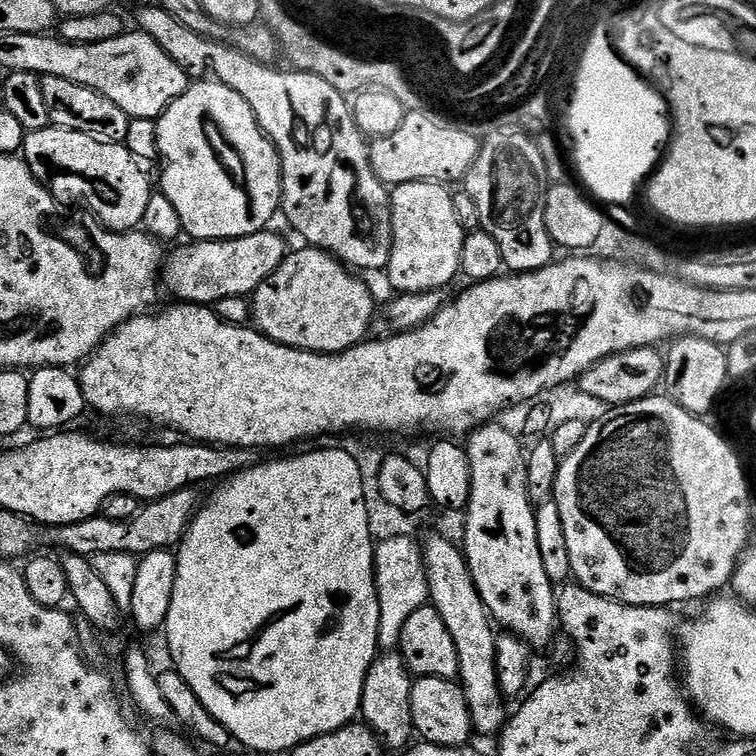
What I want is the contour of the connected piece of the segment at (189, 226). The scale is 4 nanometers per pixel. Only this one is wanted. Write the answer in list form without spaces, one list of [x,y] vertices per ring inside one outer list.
[[[205,78],[193,81],[187,91],[167,107],[160,117],[157,117],[156,129],[158,130],[158,146],[161,157],[160,191],[170,199],[170,202],[177,207],[178,216],[182,219],[185,235],[192,236],[197,240],[232,240],[234,237],[253,236],[255,233],[265,231],[271,224],[272,218],[277,216],[283,203],[283,188],[281,186],[281,160],[275,146],[268,139],[258,126],[254,112],[250,109],[250,104],[242,94],[230,89],[220,80],[215,78]]]

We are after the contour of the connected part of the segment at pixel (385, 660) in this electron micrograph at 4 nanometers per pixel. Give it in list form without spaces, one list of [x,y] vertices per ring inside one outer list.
[[[388,650],[377,655],[376,661],[366,674],[366,682],[362,686],[360,716],[363,723],[367,724],[372,729],[372,733],[380,739],[385,749],[402,748],[404,750],[413,743],[414,729],[410,714],[410,690],[413,679],[406,662],[396,650]]]

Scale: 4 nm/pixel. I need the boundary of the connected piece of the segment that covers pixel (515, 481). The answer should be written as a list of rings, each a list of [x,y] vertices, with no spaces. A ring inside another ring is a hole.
[[[489,422],[475,429],[467,437],[469,440],[468,444],[466,443],[466,451],[472,471],[472,493],[466,509],[468,521],[464,524],[462,551],[468,560],[468,569],[474,586],[482,602],[488,607],[489,616],[501,629],[507,630],[536,649],[542,647],[543,644],[553,643],[552,631],[557,631],[558,628],[556,611],[558,592],[552,580],[546,578],[546,570],[542,566],[542,554],[538,550],[536,510],[533,500],[528,496],[528,479],[526,478],[528,457],[525,445],[520,445],[521,437],[516,432],[515,434],[499,428],[496,422]]]

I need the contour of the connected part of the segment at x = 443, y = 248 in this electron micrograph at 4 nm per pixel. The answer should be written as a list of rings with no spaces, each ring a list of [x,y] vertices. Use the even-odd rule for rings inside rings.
[[[430,180],[395,185],[392,198],[392,253],[386,277],[397,293],[444,290],[460,272],[465,228],[454,214],[452,192]]]

